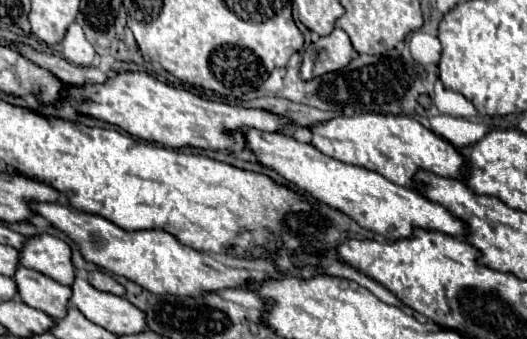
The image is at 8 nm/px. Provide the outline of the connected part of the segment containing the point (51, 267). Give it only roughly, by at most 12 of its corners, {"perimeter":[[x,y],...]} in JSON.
{"perimeter":[[50,234],[26,236],[20,266],[72,284],[70,246]]}

